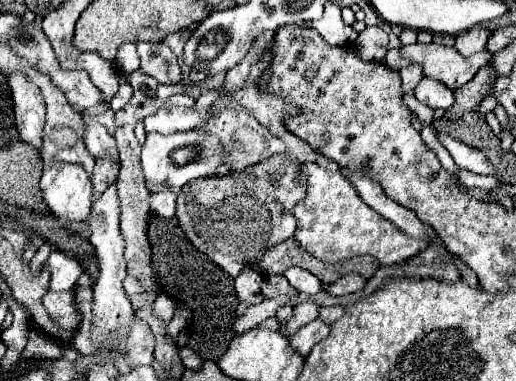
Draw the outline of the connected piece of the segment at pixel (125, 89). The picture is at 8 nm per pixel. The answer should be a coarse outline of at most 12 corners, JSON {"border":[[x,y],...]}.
{"border":[[129,84],[121,85],[109,103],[115,112],[128,103],[133,95]]}

